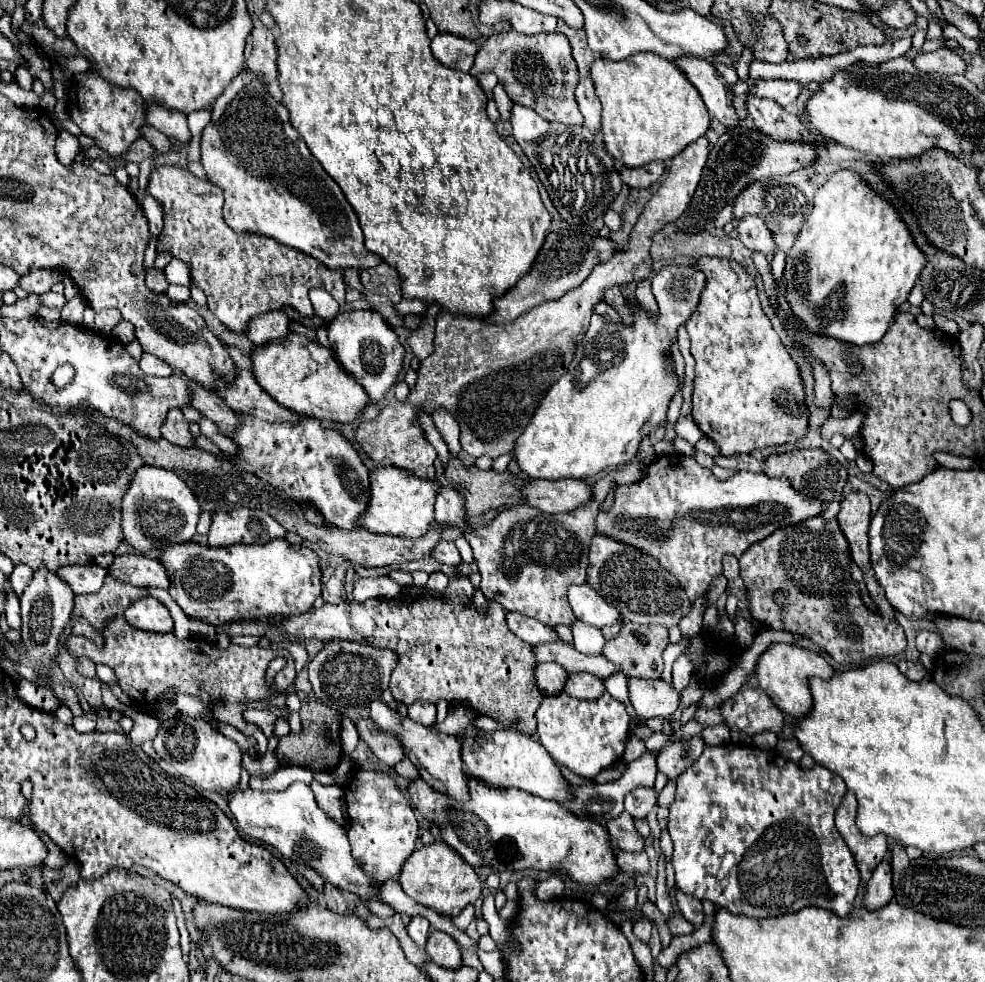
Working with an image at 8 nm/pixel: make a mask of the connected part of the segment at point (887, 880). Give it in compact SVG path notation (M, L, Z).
M884 859L872 873L866 893L864 893L864 907L868 909L878 909L884 907L892 901L894 889L892 889L892 869L890 869L890 859Z

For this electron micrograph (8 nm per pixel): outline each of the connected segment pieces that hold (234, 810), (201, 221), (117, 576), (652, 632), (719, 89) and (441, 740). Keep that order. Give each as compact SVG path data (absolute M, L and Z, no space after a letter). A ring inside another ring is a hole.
M292 783L284 791L254 791L250 787L236 789L234 793L226 795L226 801L236 827L246 837L254 837L266 845L272 845L284 857L310 865L344 893L358 895L360 899L376 897L380 885L374 885L374 881L370 881L370 877L358 869L358 863L350 853L350 843L346 841L346 831L318 809L314 793L308 785Z
M164 165L150 173L148 193L166 209L158 251L170 251L190 265L194 285L208 297L208 309L230 331L244 333L250 317L284 305L292 305L306 317L314 315L308 299L312 287L322 287L338 303L346 303L342 271L332 271L314 257L278 245L274 239L242 237L240 233L234 233L222 219L222 191L216 189L216 185L210 185L210 181L194 177L188 169Z
M146 555L116 557L112 567L108 569L108 575L114 581L128 583L134 587L158 587L166 591L170 589L170 577L164 565Z
M622 623L622 633L614 641L606 641L602 655L608 661L620 667L626 677L640 677L640 679L660 679L662 673L662 651L668 645L668 629L662 625L636 625L636 623Z
M680 57L674 63L686 75L686 79L698 89L712 117L716 117L726 127L738 125L738 115L734 113L734 107L732 107L730 89L726 81L716 73L716 69L706 59Z
M380 699L372 701L370 717L384 733L398 739L406 759L410 759L414 763L414 767L418 769L418 773L424 781L428 781L434 789L438 789L442 793L450 793L450 797L456 797L458 801L466 801L468 783L466 783L466 773L464 773L464 765L462 765L462 759L460 759L460 741L454 735L440 733L434 727L414 725L414 721L410 721L410 717L402 717L398 711L390 709Z

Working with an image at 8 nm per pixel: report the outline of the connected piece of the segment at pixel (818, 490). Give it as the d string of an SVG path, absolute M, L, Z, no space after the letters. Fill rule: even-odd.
M802 449L802 451L792 451L792 453L770 455L764 461L764 475L768 475L768 477L786 477L798 493L802 493L804 497L810 497L810 499L818 499L824 505L828 505L838 495L842 495L844 485L848 481L848 475L842 469L842 465L822 449Z

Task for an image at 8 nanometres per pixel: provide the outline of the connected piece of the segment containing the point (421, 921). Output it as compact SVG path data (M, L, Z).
M414 915L414 917L410 919L410 923L406 925L406 931L408 931L410 939L412 939L416 945L424 947L426 937L428 937L428 927L430 927L430 923L428 923L426 917L422 917L422 915Z

